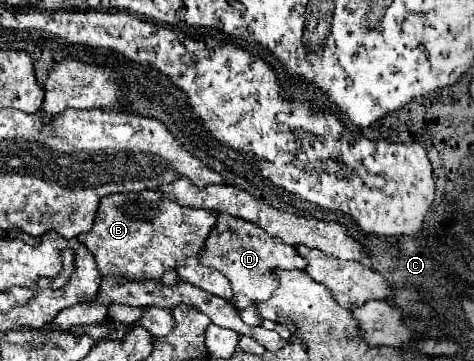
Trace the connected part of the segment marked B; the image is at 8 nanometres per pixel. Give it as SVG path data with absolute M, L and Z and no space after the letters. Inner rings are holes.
M160 190L110 194L100 200L92 230L88 234L80 234L78 240L94 254L98 270L104 276L162 278L166 270L174 270L180 278L204 288L206 292L230 300L232 286L228 278L214 268L202 266L198 260L216 220L216 212L184 208L170 198L164 198Z

